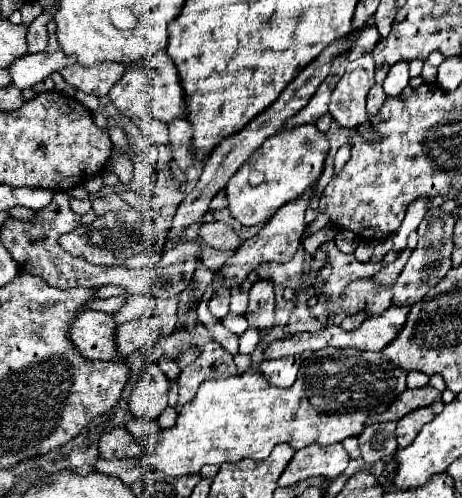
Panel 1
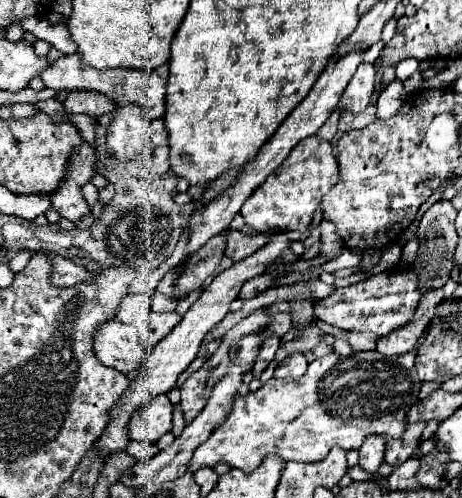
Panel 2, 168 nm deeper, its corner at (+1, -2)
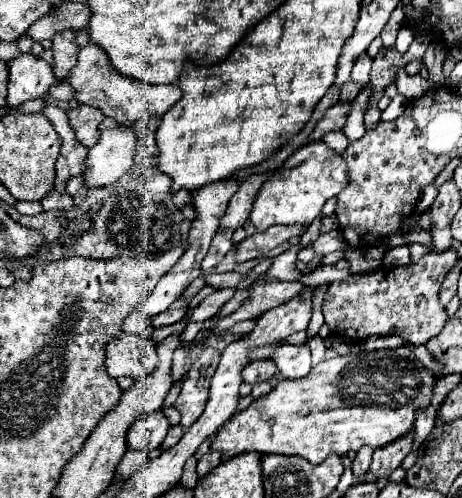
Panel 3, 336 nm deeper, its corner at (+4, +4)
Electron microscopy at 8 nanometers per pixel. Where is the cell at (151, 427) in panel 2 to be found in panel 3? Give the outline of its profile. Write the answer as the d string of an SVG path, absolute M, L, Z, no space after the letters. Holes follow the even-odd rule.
M162 411L146 415L144 419L136 421L128 435L126 435L126 445L128 449L138 449L142 453L150 453L152 449L156 449L158 445L162 445L166 433L168 433L168 419L164 417Z

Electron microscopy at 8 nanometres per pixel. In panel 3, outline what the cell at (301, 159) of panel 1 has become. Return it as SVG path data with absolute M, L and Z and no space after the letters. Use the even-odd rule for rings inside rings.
M324 141L316 145L302 145L292 153L278 169L278 175L268 179L260 189L250 221L258 231L266 231L272 225L310 225L322 211L330 197L336 197L348 185L348 167L342 155L332 151Z

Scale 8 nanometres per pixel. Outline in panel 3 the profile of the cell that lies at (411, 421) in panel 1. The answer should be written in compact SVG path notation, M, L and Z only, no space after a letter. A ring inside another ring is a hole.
M412 433L404 437L404 441L396 441L396 445L390 445L390 449L378 449L374 451L374 459L370 463L370 473L374 473L378 479L388 479L390 473L400 467L404 457L412 449Z

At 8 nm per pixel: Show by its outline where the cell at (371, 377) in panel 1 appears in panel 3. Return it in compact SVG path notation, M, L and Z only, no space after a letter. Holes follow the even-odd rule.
M408 347L326 359L312 367L308 377L296 381L284 379L270 395L256 399L246 411L236 413L220 429L210 451L298 455L316 465L332 453L346 455L364 445L380 449L414 429L414 413L430 405L434 385L434 373Z

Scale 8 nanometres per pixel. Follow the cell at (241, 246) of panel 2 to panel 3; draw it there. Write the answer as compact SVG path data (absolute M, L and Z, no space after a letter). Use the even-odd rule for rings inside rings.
M274 225L272 229L264 231L264 233L254 233L252 237L246 237L240 245L238 245L238 253L236 259L238 261L250 261L250 259L258 259L262 255L266 255L268 251L272 251L274 247L286 243L292 237L300 237L308 227L306 225Z

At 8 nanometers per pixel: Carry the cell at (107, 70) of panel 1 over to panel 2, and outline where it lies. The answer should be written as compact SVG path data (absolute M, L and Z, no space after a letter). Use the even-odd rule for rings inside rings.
M87 89L69 91L69 95L65 99L67 113L87 113L95 119L103 113L113 111L113 107L115 107L115 103L107 95L101 95L97 91L87 91Z

